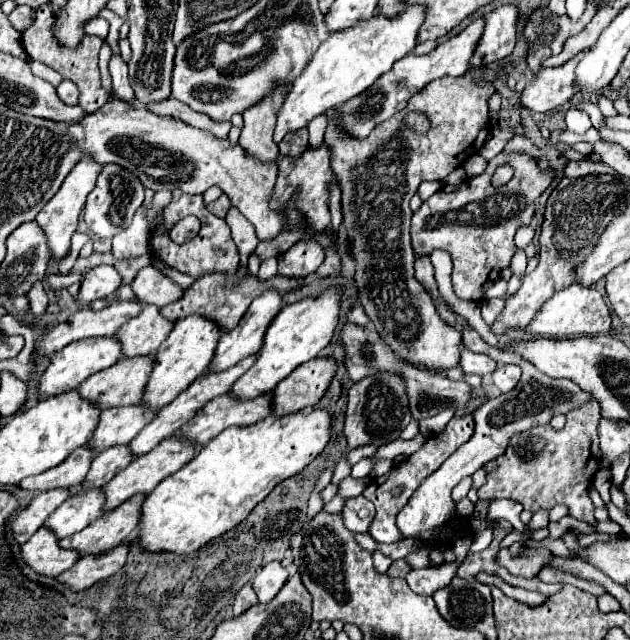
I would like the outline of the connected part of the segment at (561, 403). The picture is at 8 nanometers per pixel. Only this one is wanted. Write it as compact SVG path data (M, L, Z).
M472 327L462 329L462 343L464 343L466 349L484 351L496 361L508 361L508 363L520 365L522 367L522 381L512 391L502 393L500 397L494 397L494 399L486 401L482 407L478 407L474 411L474 423L476 423L474 425L474 435L450 459L446 459L446 463L438 471L434 471L428 479L422 481L422 485L410 497L408 505L398 513L398 529L402 531L404 537L414 537L420 531L428 531L432 527L440 527L440 525L448 523L456 513L456 503L452 499L452 489L460 483L460 479L464 479L466 475L472 475L484 463L488 463L494 457L502 455L506 451L508 441L510 441L512 435L522 433L522 431L530 429L532 425L550 423L550 419L554 415L568 413L574 407L578 407L580 403L590 399L590 395L586 391L582 391L574 381L570 381L570 379L552 379L552 377L540 373L532 363L518 357L518 353L500 351L500 349L494 349L494 347L486 345L482 341L482 337Z

